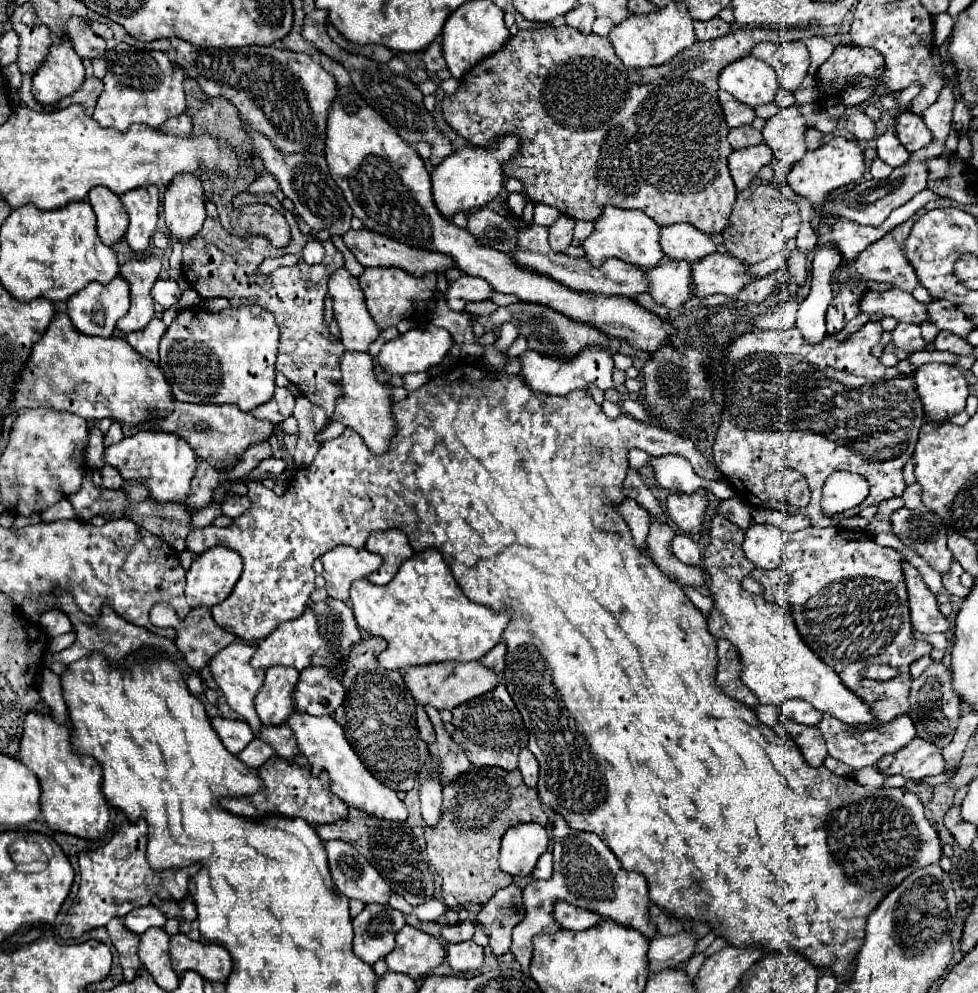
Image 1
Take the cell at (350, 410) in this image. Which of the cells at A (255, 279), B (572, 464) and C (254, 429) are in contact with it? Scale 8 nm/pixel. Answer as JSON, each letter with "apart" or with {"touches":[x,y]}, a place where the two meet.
{"A":{"touches":[340,385]},"B":{"touches":[390,440]},"C":"apart"}

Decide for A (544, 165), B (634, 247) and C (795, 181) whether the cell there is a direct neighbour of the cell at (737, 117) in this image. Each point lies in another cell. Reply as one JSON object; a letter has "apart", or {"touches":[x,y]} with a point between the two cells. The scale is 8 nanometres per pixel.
{"A":{"touches":[722,111]},"B":"apart","C":"apart"}

